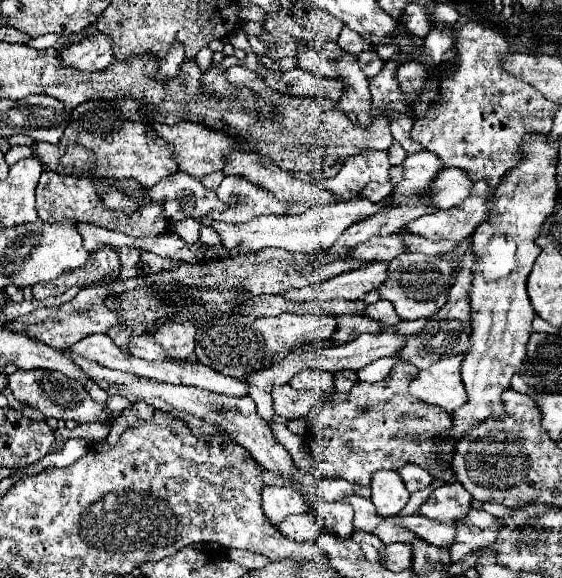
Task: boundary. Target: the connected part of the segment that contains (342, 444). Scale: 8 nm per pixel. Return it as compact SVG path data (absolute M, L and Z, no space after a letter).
M396 362L392 372L380 380L380 382L356 382L352 386L350 392L346 394L336 394L334 400L320 404L318 408L310 410L310 428L306 432L306 444L310 448L310 454L314 458L314 468L330 478L342 478L348 480L350 484L360 484L360 486L368 486L374 472L378 470L402 470L402 466L406 464L418 464L424 470L428 470L432 476L438 476L438 480L442 478L442 482L450 482L456 480L450 472L452 462L452 448L446 442L438 442L444 440L446 432L452 426L452 418L446 416L446 412L442 412L440 408L428 406L426 402L418 400L416 396L412 396L408 392L410 382L418 375L420 370L408 362Z

